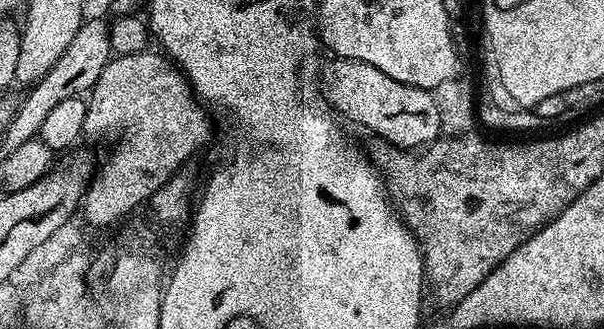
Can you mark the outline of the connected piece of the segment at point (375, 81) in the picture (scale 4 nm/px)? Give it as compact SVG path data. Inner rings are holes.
M335 60L332 67L328 71L328 93L331 94L331 98L335 100L336 106L339 109L344 110L345 116L347 117L348 123L354 124L355 122L359 126L364 126L367 130L372 130L379 138L384 138L392 147L395 148L424 148L430 145L434 140L438 139L441 134L441 117L440 113L437 112L436 101L432 97L427 97L425 91L418 89L415 86L409 84L401 84L397 80L393 80L389 76L385 76L385 72L381 72L381 68L373 68L373 64L365 64L364 62L353 62L350 60Z

